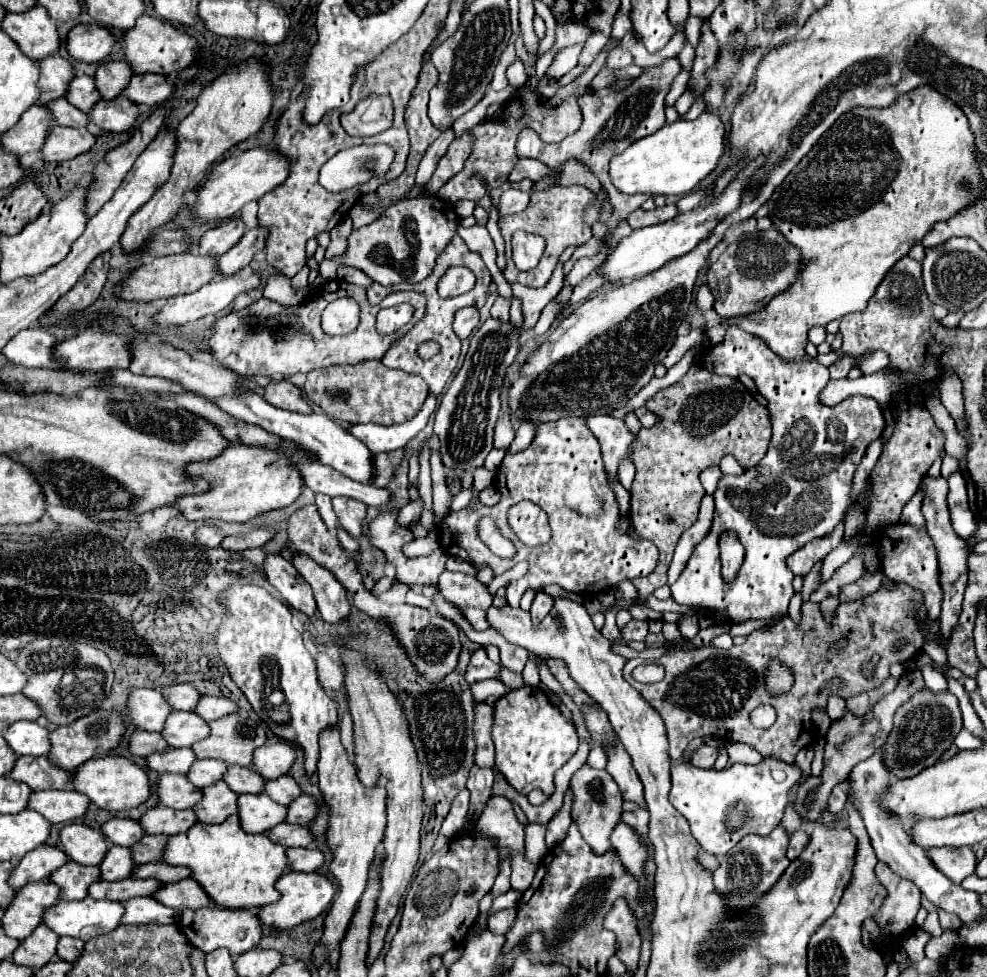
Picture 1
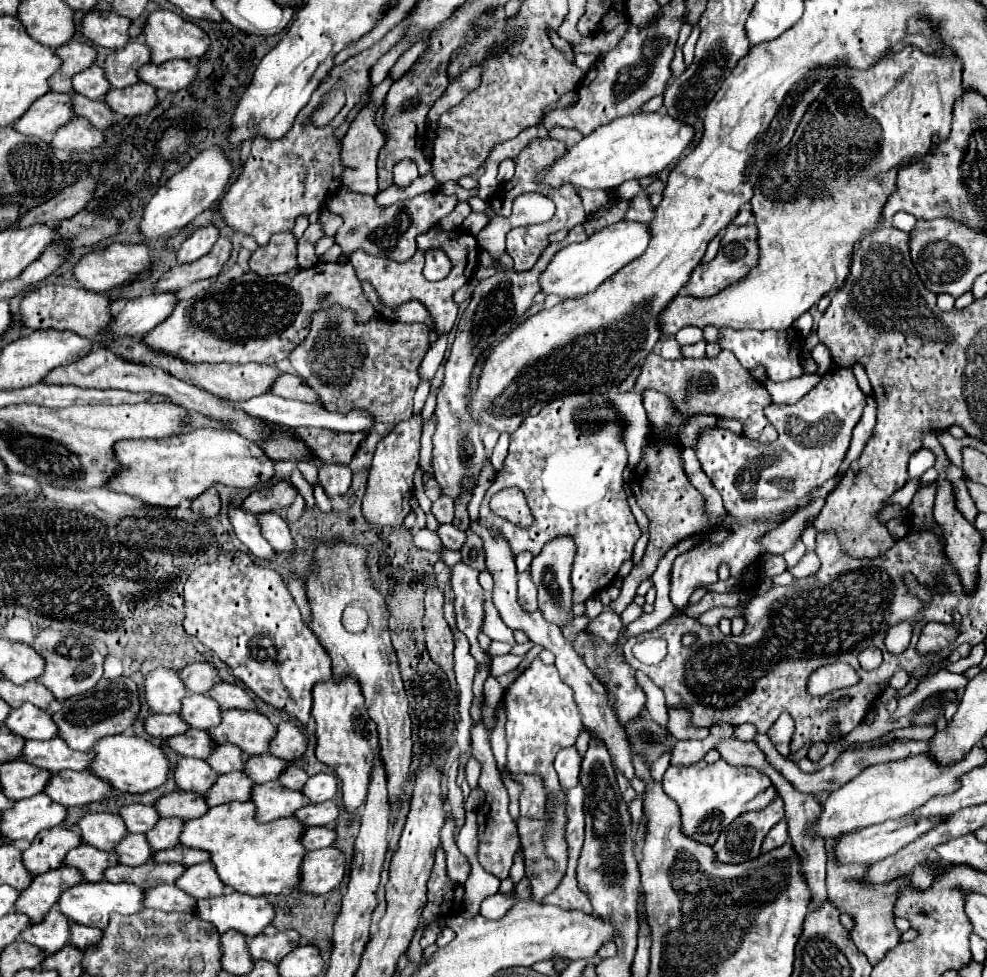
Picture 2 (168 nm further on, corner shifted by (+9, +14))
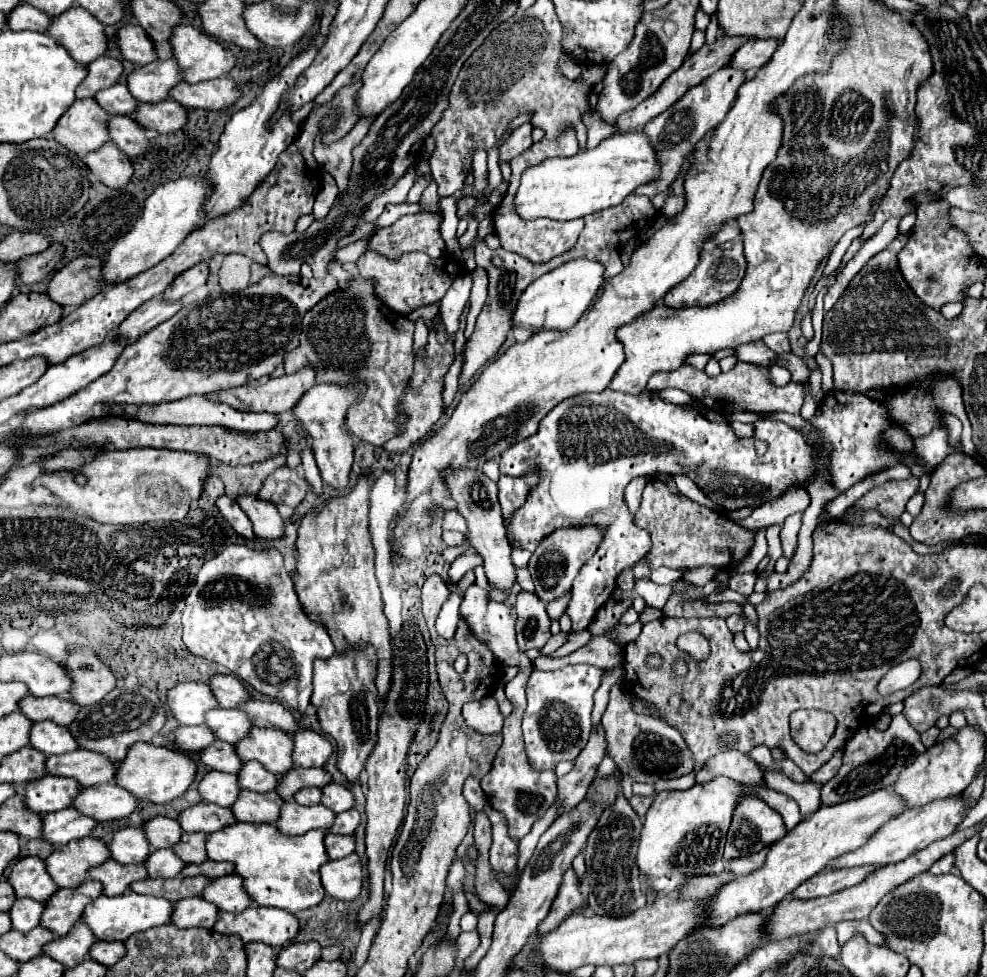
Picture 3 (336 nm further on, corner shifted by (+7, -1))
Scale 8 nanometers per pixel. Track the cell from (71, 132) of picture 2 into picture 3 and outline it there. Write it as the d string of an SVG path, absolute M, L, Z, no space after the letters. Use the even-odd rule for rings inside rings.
M107 142L101 148L87 152L83 164L109 188L125 186L133 174L129 158L119 152L113 142Z

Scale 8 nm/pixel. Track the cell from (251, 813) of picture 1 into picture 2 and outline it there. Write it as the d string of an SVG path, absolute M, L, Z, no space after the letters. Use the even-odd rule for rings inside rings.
M269 781L253 787L253 803L257 805L259 821L275 821L281 817L291 817L297 809L311 803L301 791L291 791L279 781Z

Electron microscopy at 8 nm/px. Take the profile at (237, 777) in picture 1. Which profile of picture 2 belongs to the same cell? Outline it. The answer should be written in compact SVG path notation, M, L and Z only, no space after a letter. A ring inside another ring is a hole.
M263 753L259 757L249 757L245 763L247 775L257 781L257 783L267 783L267 781L277 781L279 773L291 765L289 761L283 761L271 753Z

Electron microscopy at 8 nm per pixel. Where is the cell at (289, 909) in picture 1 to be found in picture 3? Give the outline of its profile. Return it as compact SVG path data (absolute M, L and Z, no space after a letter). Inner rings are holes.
M355 854L339 860L329 860L321 866L321 884L325 894L335 900L355 900L361 892L363 868Z

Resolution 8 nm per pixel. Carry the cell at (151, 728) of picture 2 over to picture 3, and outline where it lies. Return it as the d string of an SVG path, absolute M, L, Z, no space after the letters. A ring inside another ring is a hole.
M179 726L173 732L173 748L181 752L199 752L207 748L215 736L205 726Z

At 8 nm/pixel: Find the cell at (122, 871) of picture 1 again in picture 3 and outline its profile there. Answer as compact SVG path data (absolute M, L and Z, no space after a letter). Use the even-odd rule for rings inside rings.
M165 848L165 850L155 850L153 854L149 854L143 866L147 868L149 878L177 878L185 862L173 856L171 848Z

